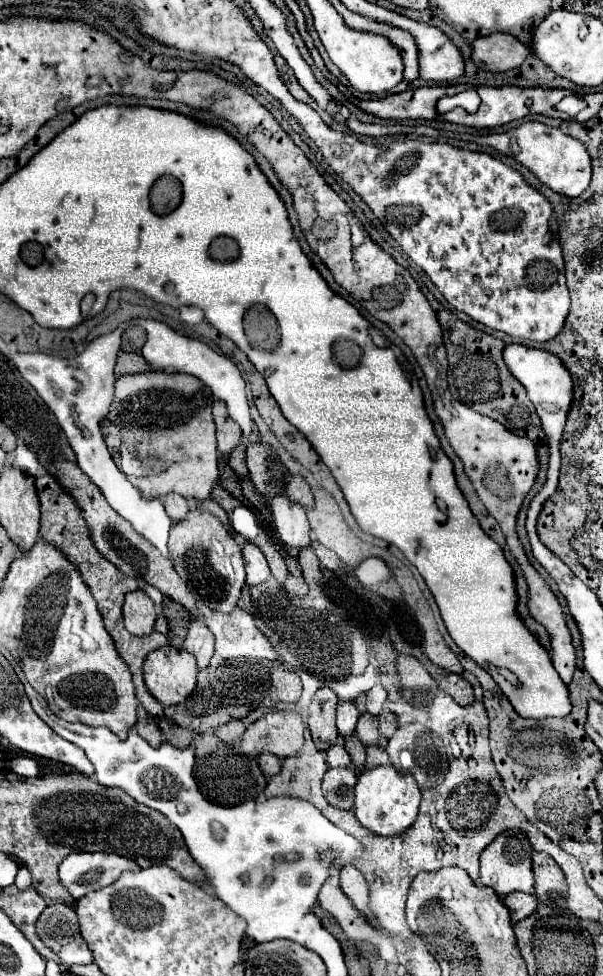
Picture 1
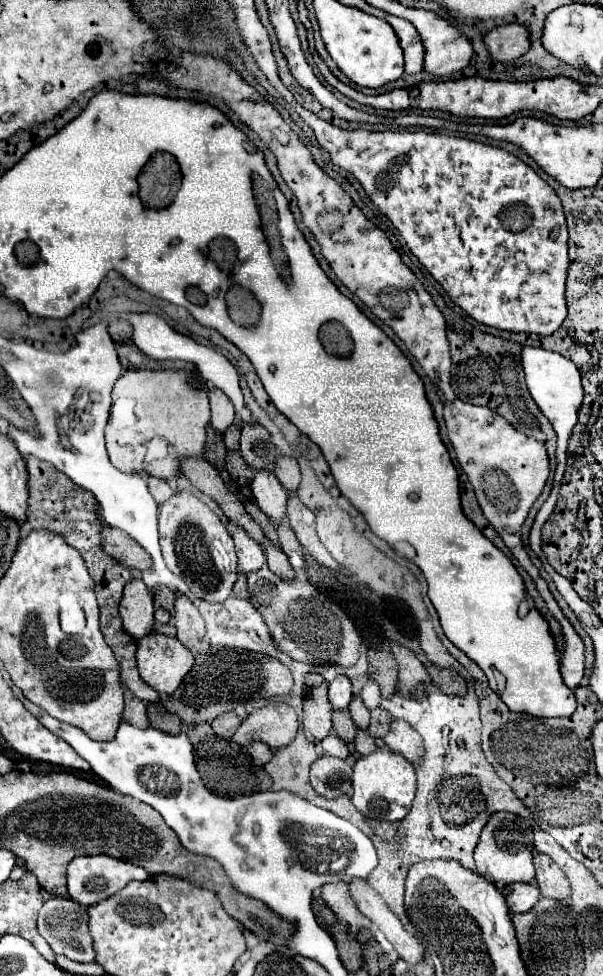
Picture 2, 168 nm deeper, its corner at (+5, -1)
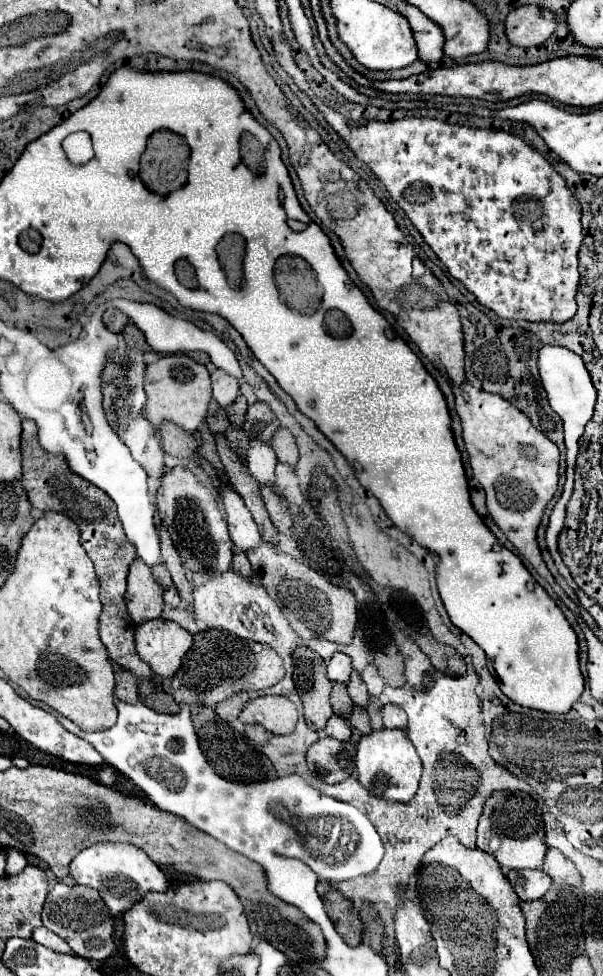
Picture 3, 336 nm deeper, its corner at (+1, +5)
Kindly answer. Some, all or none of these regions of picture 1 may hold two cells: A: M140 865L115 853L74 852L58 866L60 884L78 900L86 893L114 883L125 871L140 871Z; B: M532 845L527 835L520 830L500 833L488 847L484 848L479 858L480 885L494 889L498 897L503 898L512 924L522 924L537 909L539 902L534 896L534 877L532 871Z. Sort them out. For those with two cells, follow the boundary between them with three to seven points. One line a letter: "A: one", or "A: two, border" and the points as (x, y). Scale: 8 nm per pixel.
A: one
B: two, border (532, 894), (530, 892), (515, 891), (502, 897)

